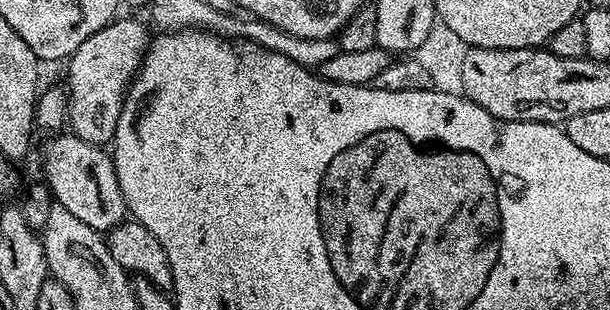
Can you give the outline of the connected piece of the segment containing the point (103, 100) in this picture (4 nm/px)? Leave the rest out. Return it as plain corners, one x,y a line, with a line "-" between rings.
113,19
98,34
90,34
78,50
67,61
68,122
71,135
82,138
82,142
111,145
118,118
122,114
124,96
132,79
140,71
140,63
148,52
150,35
136,20

